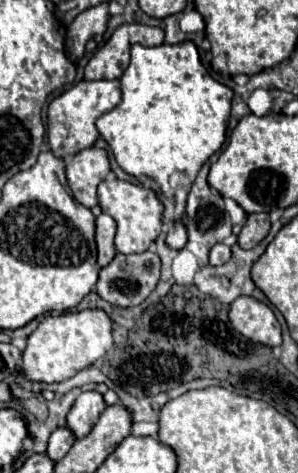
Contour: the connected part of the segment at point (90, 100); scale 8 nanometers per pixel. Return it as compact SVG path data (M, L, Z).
M81 80L73 86L69 86L63 94L59 94L47 108L47 142L51 152L67 160L75 156L77 152L91 148L99 136L95 128L95 120L115 108L121 102L121 88L117 80L99 80L99 82L89 82Z

